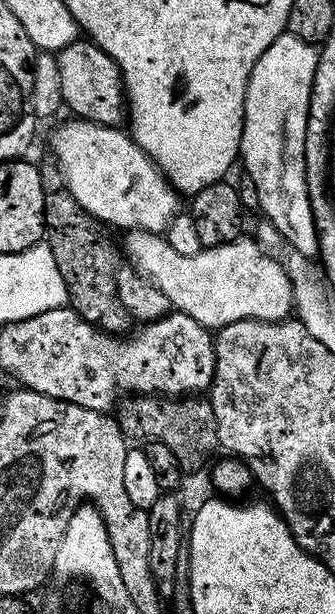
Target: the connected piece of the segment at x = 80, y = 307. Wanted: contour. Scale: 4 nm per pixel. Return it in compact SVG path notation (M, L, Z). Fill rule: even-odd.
M41 163L41 186L44 188L45 241L64 280L67 303L74 312L99 331L123 335L132 326L132 319L117 296L116 250L113 242L102 232L93 217L87 215L74 198L65 191L57 163Z

